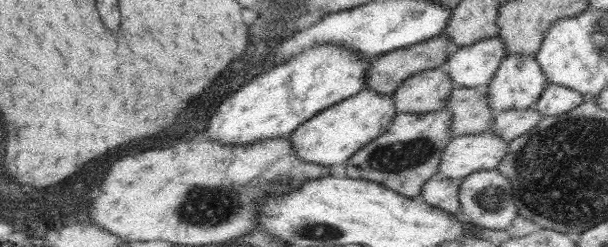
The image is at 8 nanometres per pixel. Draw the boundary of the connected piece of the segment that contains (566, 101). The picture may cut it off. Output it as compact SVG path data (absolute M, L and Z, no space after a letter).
M548 83L546 89L541 93L539 100L532 106L541 116L559 116L577 108L584 101L582 94L576 90Z

